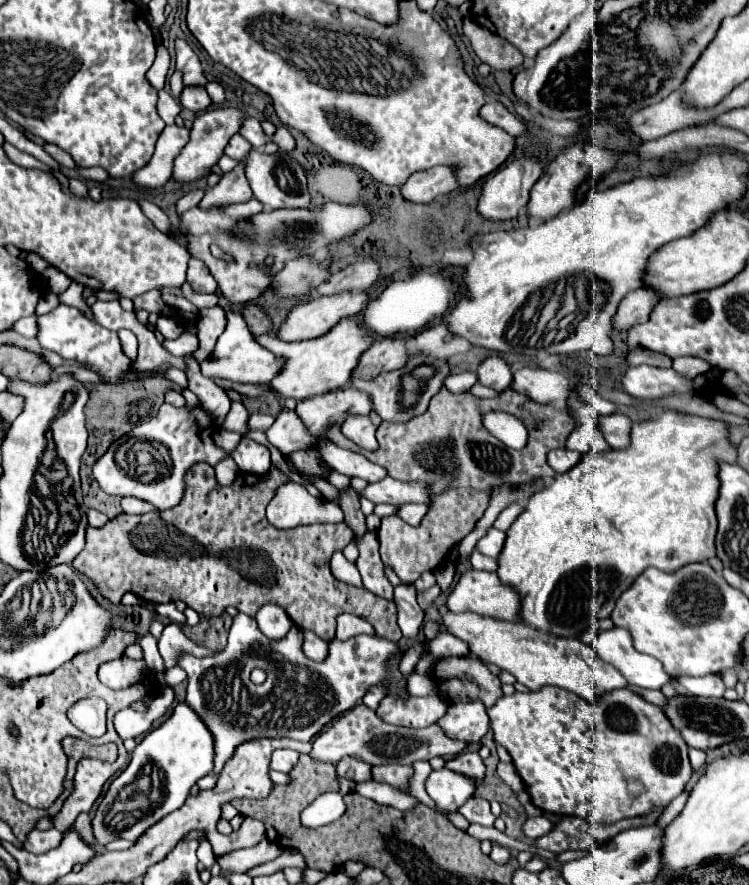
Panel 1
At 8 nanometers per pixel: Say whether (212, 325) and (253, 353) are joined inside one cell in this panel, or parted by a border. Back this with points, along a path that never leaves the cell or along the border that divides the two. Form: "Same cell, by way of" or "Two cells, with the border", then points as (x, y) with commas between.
Two cells, with the border (199, 363), (201, 361), (207, 360), (210, 357), (210, 354), (213, 352), (216, 342), (218, 341), (218, 338), (226, 329), (226, 311)

